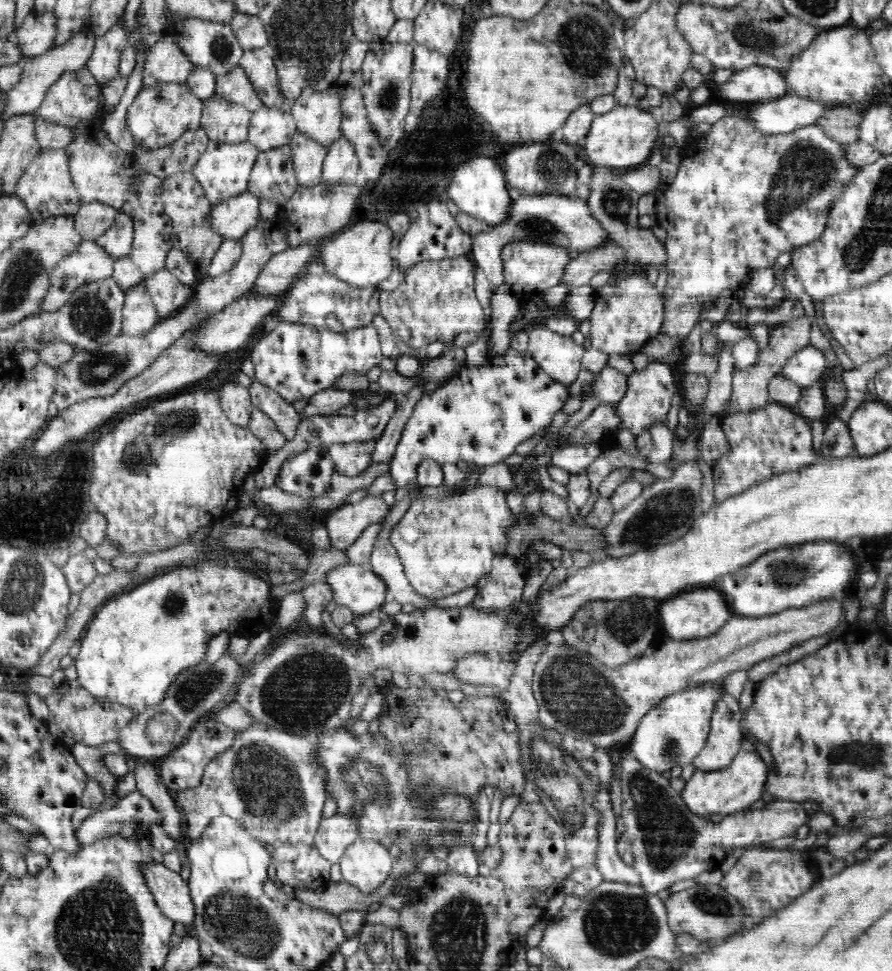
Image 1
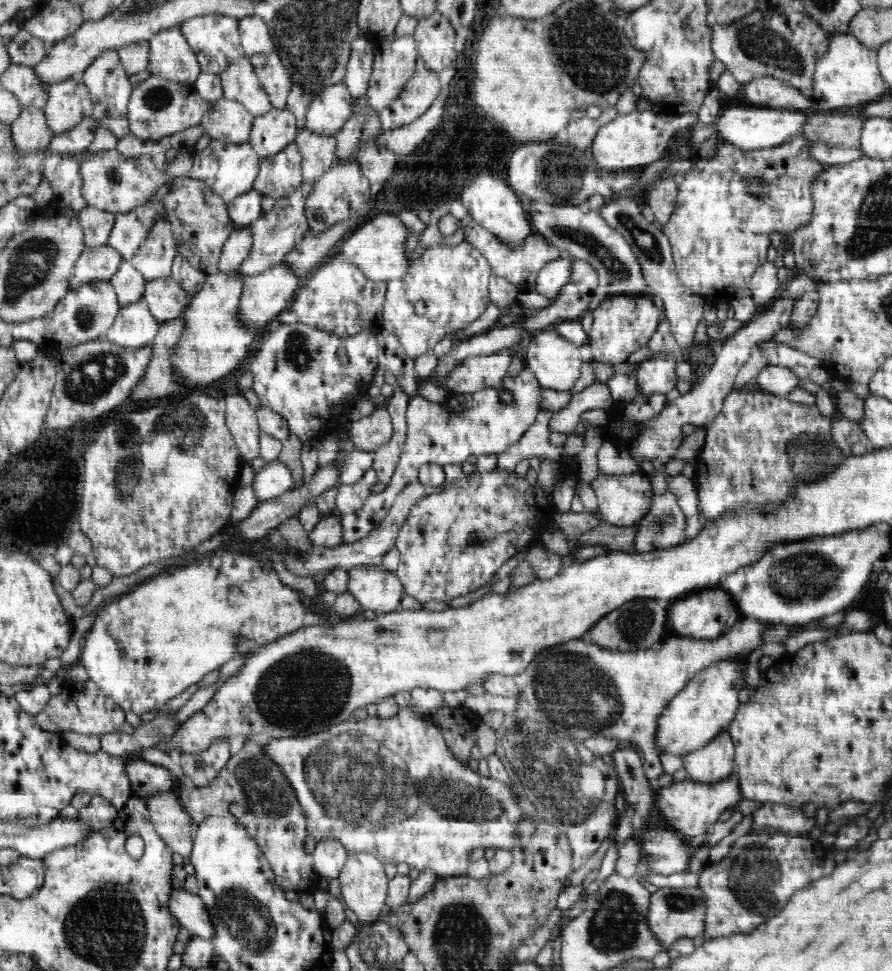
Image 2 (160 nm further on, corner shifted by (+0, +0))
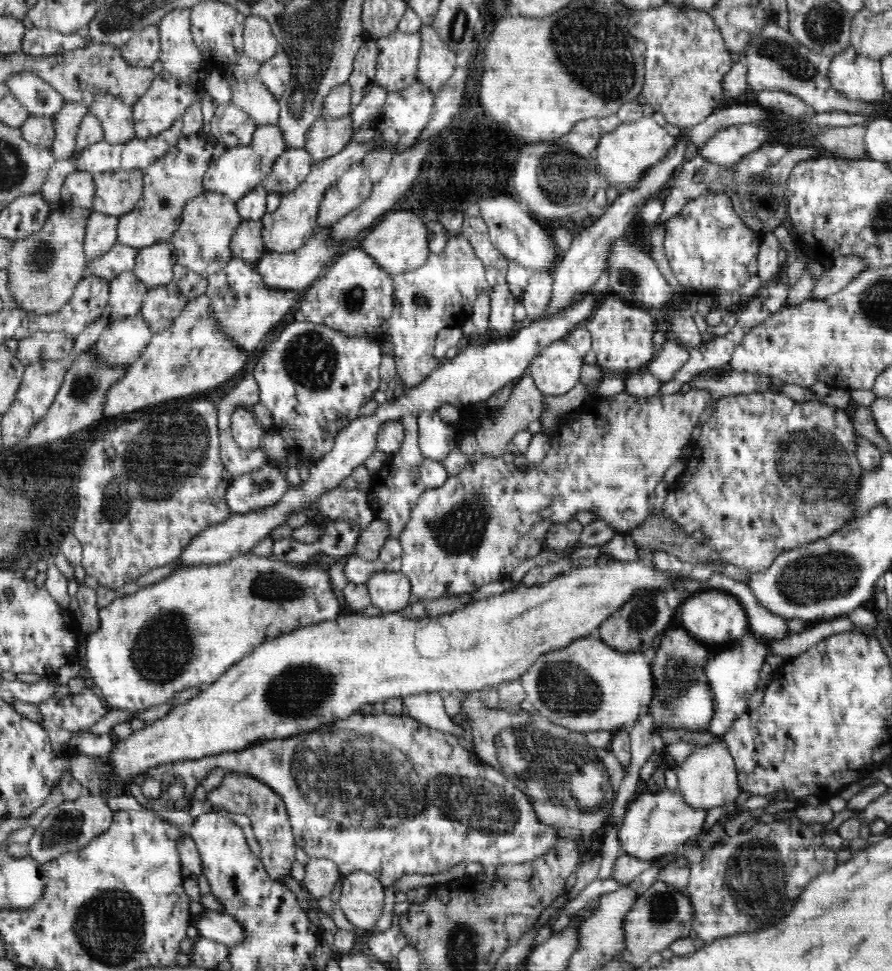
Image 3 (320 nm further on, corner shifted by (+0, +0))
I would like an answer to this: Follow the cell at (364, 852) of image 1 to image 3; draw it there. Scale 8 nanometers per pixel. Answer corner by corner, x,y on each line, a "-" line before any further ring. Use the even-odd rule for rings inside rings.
354,870
342,876
338,903
355,928
375,931
384,906
384,886
371,873

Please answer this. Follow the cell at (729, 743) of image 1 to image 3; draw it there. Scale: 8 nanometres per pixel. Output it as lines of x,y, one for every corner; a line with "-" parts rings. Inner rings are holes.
725,742
710,744
696,750
685,758
684,763
675,771
678,777
678,791
692,808
718,808
736,802
740,796
740,785
736,777
736,765

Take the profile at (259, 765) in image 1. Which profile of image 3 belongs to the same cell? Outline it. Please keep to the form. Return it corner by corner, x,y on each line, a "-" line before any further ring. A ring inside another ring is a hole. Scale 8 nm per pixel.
226,772
220,782
220,786
213,788
208,792
207,801
204,803
198,800
192,800
189,804
189,813
192,818
200,816
202,813
215,811
215,808
222,808
232,812
232,814
244,814
248,816
253,828
253,833
261,848
261,860
268,874
275,881
290,875
290,868
294,862
294,854
298,850
295,836
293,835
290,819
279,793
274,792
262,780
255,776
250,776
242,772

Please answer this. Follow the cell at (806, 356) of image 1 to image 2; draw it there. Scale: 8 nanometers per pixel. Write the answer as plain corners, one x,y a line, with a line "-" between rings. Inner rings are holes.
768,365
758,373
752,387
766,393
786,397
787,394
798,386
806,386
787,367

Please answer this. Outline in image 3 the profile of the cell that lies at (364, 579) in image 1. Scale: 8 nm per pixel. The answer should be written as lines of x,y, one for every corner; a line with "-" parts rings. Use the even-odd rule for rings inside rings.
380,571
374,572
372,576
365,581
365,586
368,587
369,599
371,604
378,607
382,614
399,613
405,609
410,602
413,602
411,597
411,586
408,577
402,571

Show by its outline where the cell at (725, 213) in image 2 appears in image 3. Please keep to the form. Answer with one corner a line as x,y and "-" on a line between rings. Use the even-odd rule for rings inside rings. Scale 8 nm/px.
713,193
689,200
682,210
665,223
664,250
678,283
682,287
700,293
712,293
718,289
729,292
738,290
758,272
757,256
761,235
750,229
738,217
727,194

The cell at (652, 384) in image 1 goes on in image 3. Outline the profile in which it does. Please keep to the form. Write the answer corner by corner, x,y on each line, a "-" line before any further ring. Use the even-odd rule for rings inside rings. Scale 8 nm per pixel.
670,337
664,342
662,348
656,352
656,356
649,361
648,370
650,374
665,383
674,378
676,371
682,368
689,359
685,350
678,346
677,341

